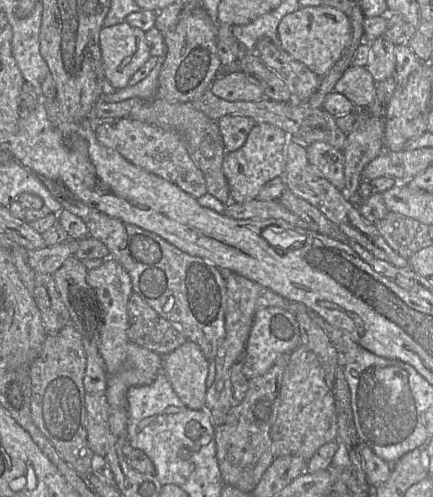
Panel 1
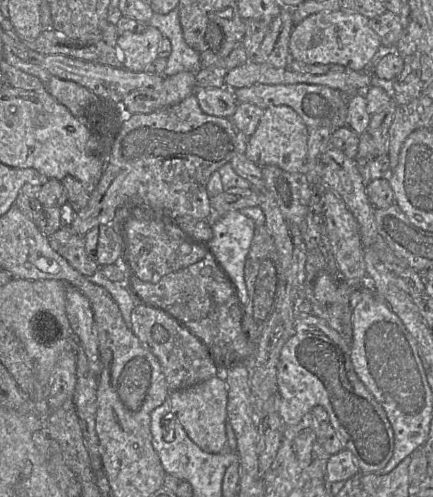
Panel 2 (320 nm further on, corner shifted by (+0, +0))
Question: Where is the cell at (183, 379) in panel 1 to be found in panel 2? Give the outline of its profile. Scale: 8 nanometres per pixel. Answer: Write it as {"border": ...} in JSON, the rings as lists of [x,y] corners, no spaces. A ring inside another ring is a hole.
{"border":[[[223,372],[220,375],[212,377],[204,382],[189,388],[171,392],[169,395],[171,401],[172,413],[178,418],[179,422],[187,432],[191,440],[202,450],[208,453],[220,453],[227,449],[228,438],[225,429],[225,420],[227,415],[228,387],[223,378]]]}

